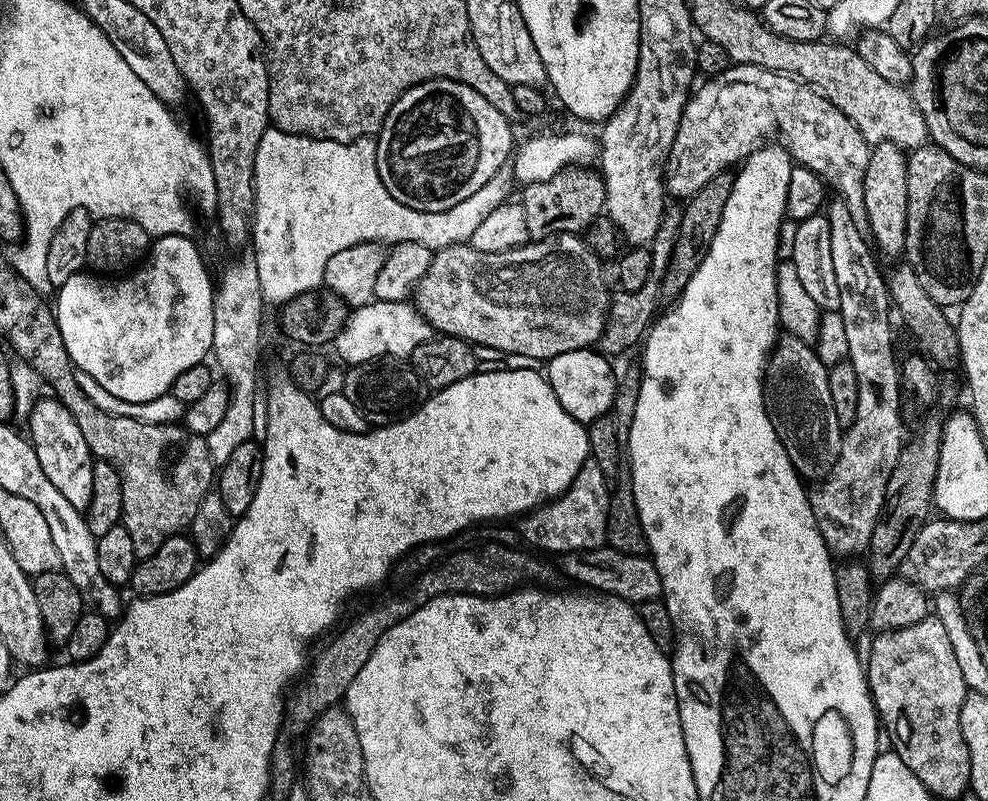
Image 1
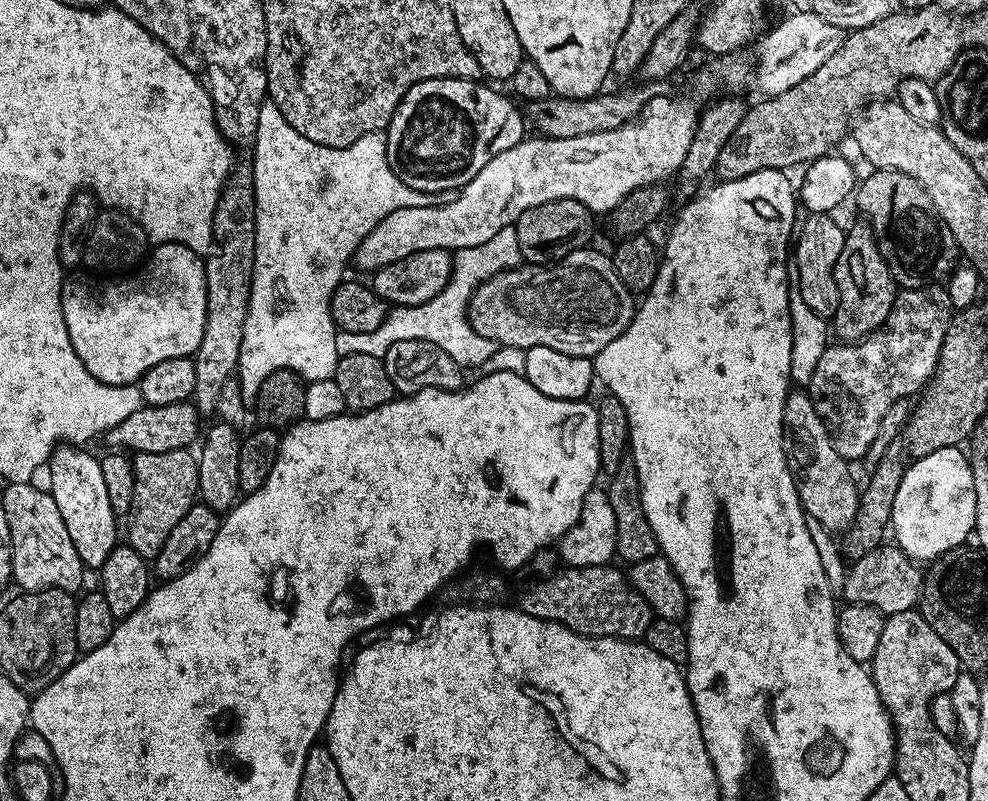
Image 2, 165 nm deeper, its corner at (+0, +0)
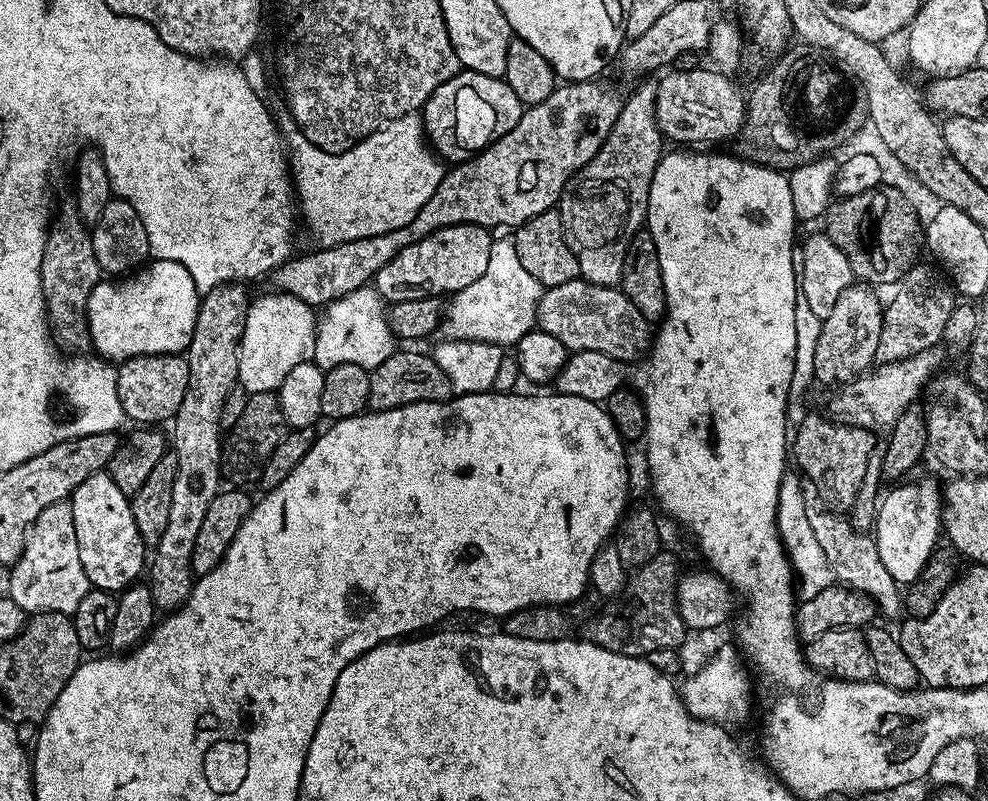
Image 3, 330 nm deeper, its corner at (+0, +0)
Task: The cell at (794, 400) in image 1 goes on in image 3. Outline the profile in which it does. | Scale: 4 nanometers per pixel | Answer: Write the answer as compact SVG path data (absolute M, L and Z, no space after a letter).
M811 482L805 483L804 494L807 517L810 518L811 529L822 546L826 559L833 568L835 579L846 588L853 588L863 596L869 596L873 605L884 616L896 616L902 612L902 588L894 578L890 578L882 557L878 554L875 539L867 532L859 532L851 524L847 515L825 505L820 492Z

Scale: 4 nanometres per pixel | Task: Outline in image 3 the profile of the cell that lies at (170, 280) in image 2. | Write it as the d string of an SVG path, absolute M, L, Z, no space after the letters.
M153 259L147 266L123 278L101 279L94 286L92 297L88 300L88 335L91 347L94 352L96 348L97 357L109 362L123 362L135 356L183 353L192 341L201 299L202 293L194 286L194 278L190 278L190 270L186 270L182 262Z

